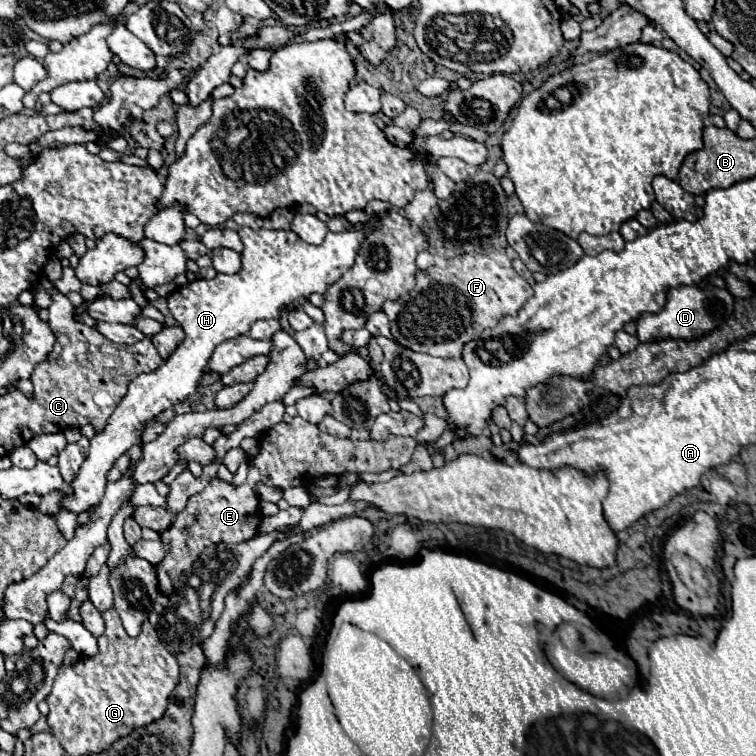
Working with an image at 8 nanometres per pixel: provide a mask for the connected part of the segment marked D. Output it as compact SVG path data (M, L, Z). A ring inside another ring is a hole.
M676 287L668 293L668 303L660 313L642 313L636 321L638 327L638 339L640 343L648 341L660 341L660 339L682 339L682 341L692 341L698 337L704 337L716 327L714 317L706 311L706 291L700 287Z

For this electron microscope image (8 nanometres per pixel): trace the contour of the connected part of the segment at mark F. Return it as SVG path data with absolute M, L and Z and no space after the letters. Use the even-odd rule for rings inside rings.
M460 255L448 259L442 267L434 265L424 273L420 271L416 281L418 283L410 291L409 298L388 300L388 303L383 304L384 313L388 315L392 323L392 335L400 345L432 357L462 357L464 343L476 339L482 329L492 327L492 321L496 323L504 315L516 315L516 311L520 311L520 307L532 297L532 287L512 267L504 269L488 255Z

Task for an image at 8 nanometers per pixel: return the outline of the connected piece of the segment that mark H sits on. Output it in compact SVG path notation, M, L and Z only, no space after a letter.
M372 217L364 223L356 223L350 231L328 231L322 245L310 245L290 229L270 231L242 227L238 234L244 250L242 269L238 273L218 273L214 279L196 279L184 287L178 287L168 297L168 309L184 329L186 339L178 345L178 349L168 357L164 365L150 373L138 375L130 383L126 397L108 419L106 429L90 441L90 453L82 463L76 479L70 483L74 495L66 497L62 505L74 513L82 513L98 505L104 495L106 475L112 465L132 445L140 443L140 435L146 423L154 421L156 415L174 407L196 391L198 381L208 365L208 355L212 355L220 343L238 335L246 335L254 321L278 317L282 309L302 307L312 293L324 293L354 265L362 241L370 231L376 229L378 221L378 217Z

